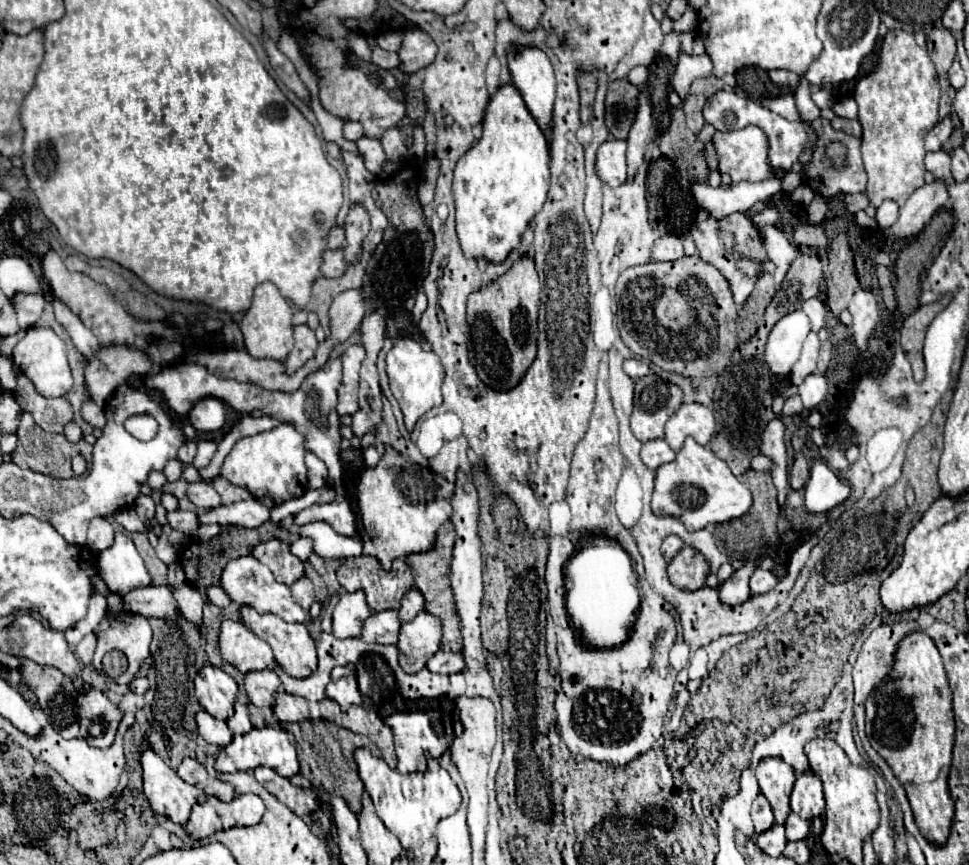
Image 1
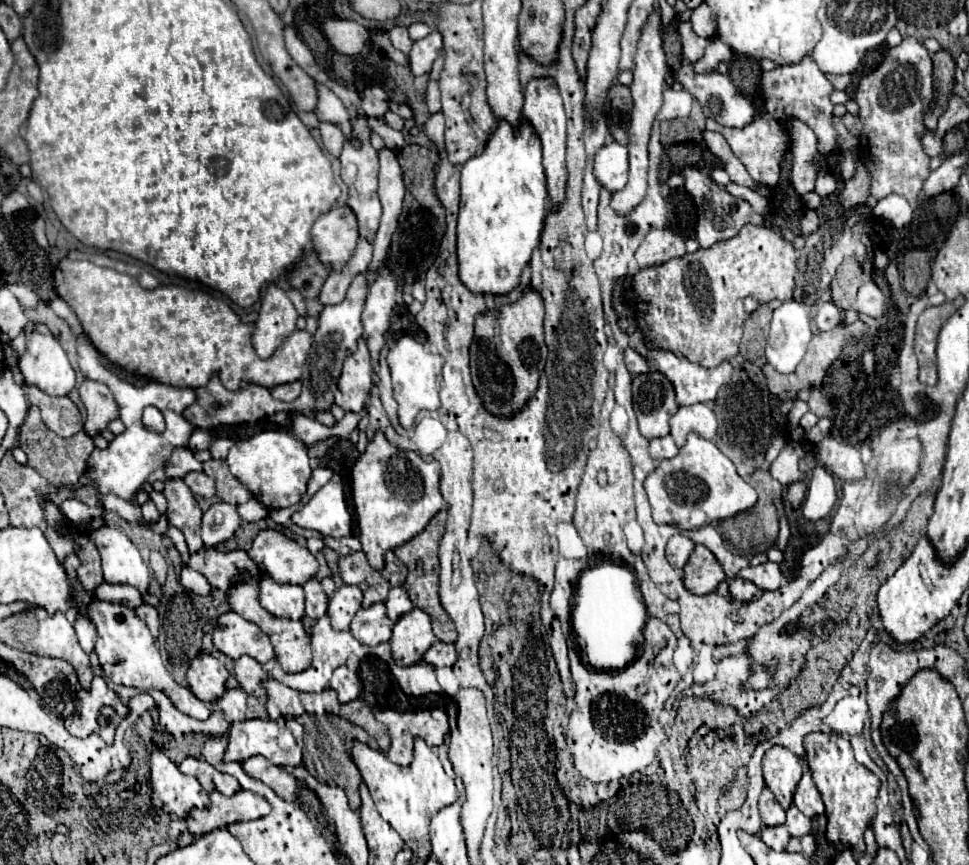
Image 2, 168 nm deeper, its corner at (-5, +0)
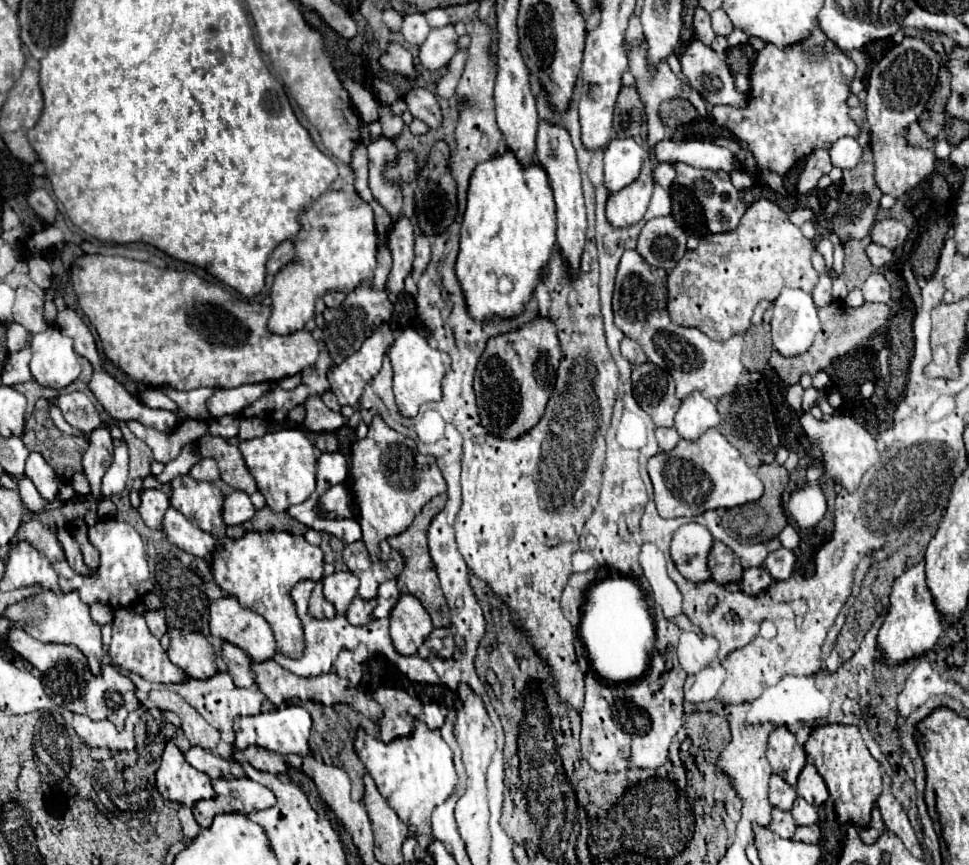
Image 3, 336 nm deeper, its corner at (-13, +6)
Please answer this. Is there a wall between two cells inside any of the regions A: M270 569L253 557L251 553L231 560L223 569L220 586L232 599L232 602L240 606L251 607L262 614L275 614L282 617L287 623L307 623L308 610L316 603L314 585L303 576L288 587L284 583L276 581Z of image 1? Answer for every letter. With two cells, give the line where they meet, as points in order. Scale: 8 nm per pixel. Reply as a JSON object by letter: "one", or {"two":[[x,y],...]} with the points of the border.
{"A":{"two":[[290,587],[292,598],[307,611]]}}

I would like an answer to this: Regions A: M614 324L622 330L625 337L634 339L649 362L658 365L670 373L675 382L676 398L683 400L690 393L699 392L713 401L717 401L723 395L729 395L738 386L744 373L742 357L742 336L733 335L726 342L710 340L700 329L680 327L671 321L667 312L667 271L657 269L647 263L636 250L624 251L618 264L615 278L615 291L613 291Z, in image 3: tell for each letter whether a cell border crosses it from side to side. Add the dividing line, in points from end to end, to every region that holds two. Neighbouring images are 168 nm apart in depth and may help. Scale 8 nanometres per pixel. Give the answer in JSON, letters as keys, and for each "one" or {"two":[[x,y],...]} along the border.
{"A":"one"}

